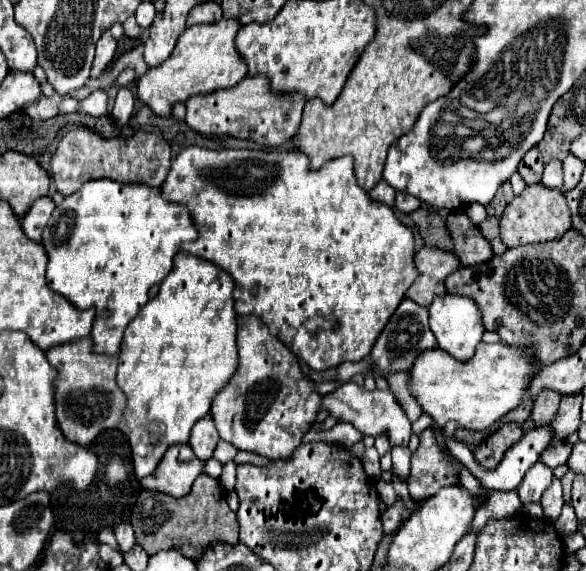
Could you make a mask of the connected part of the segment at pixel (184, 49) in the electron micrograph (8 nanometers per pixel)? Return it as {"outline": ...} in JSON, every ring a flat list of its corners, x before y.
{"outline":[[224,18,214,24,186,28,180,34,172,54,156,68,150,68,146,76,142,76,142,80,138,80,138,98,146,106,150,106,154,114,166,118,172,116,174,104,186,102,190,96,200,96,236,86,246,76,246,64,234,48,234,36,238,28,240,24]]}

